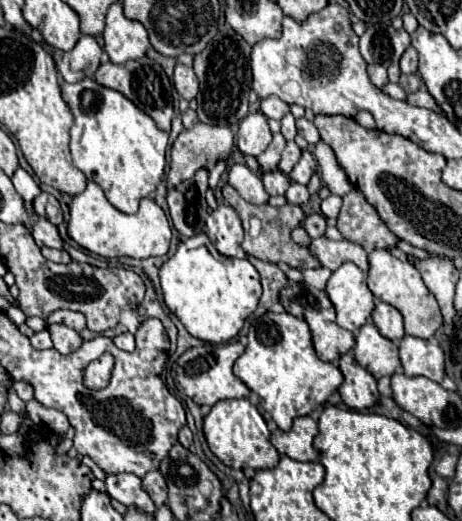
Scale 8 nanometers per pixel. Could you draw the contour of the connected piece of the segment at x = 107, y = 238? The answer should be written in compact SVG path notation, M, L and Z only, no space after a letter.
M87 182L87 188L73 196L69 204L69 236L81 244L83 248L105 256L105 258L151 258L165 256L171 242L171 228L165 212L149 198L141 200L141 206L135 214L123 214L109 204L101 186L95 182Z

